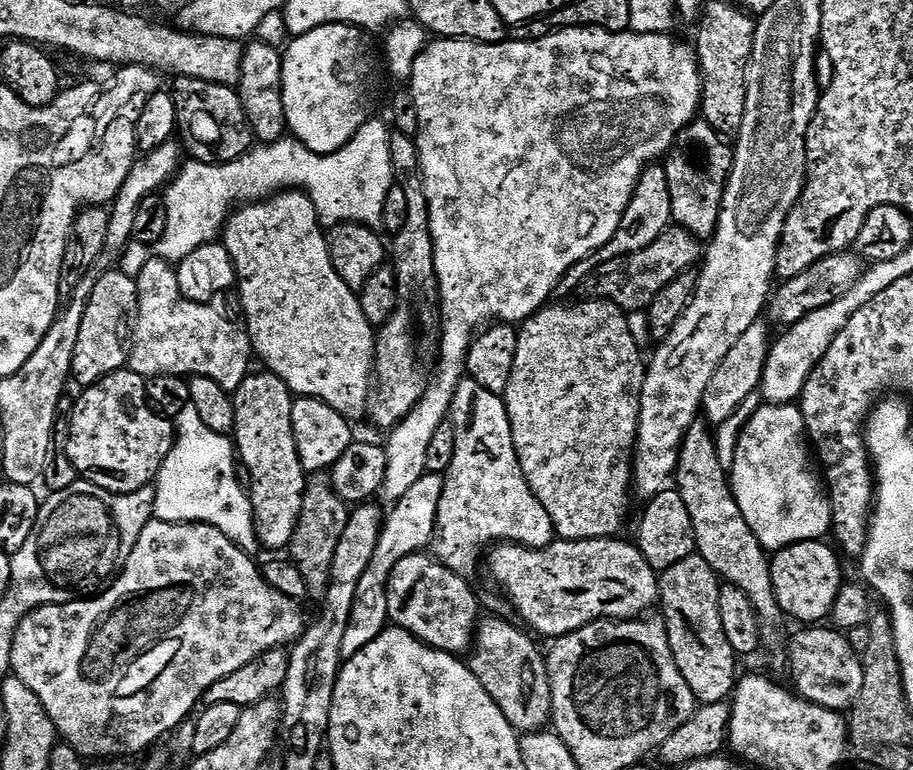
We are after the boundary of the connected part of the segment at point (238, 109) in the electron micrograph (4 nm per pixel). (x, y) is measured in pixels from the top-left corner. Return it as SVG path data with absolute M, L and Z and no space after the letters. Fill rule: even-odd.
M189 76L175 77L170 91L176 111L178 141L198 163L225 164L242 158L253 147L254 137L242 110L240 93L214 82L202 82Z

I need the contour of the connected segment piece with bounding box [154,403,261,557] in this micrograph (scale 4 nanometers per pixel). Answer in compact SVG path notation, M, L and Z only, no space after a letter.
M192 403L188 404L186 410L182 410L182 414L174 418L174 443L170 454L156 473L155 519L165 520L171 524L209 524L222 530L222 534L226 534L226 538L230 538L234 546L241 548L248 556L255 557L261 551L261 547L260 540L256 537L252 502L245 485L243 488L236 477L236 468L238 469L238 453L233 441L228 436L214 434L214 430L210 430L210 426L202 422L198 410L194 410Z

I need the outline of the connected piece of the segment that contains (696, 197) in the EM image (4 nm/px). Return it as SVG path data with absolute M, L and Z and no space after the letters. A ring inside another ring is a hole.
M700 118L680 132L680 136L667 157L672 218L691 236L711 238L716 235L726 186L732 173L734 148L731 143L728 143L729 141L721 136L718 130L714 130Z

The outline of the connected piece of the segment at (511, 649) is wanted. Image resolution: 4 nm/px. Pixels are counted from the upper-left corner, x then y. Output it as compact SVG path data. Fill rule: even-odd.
M488 614L479 621L470 652L470 667L478 682L482 682L482 690L506 714L506 722L517 733L535 733L547 729L552 718L548 662L545 653L536 649L537 641L523 627L515 628L504 618L500 614Z

